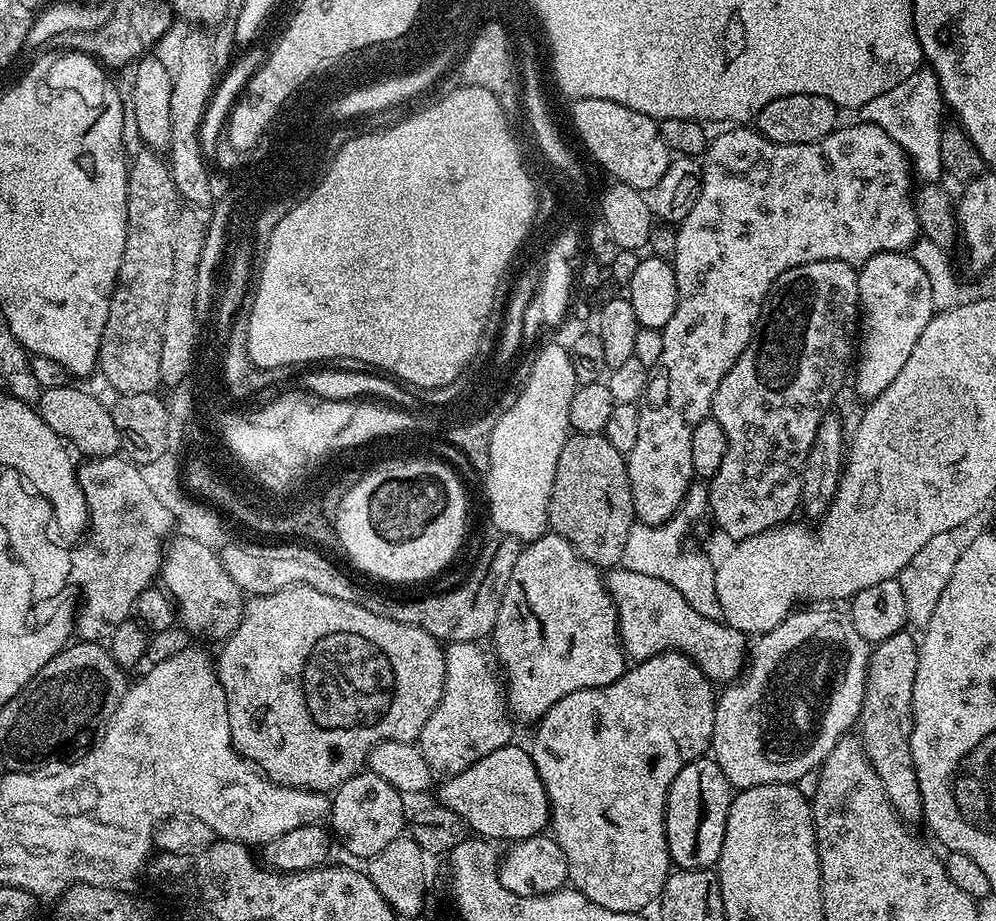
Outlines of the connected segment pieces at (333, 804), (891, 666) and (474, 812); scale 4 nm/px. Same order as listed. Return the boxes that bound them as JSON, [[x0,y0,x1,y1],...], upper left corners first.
[[330,771,406,862],[858,630,924,822],[437,742,551,842]]

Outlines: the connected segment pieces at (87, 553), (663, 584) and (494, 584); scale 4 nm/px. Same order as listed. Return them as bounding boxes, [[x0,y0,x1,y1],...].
[[71,454,174,642],[606,566,746,686],[218,534,522,644]]

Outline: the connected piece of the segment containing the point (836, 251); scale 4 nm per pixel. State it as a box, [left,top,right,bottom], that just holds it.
[627,122,920,524]

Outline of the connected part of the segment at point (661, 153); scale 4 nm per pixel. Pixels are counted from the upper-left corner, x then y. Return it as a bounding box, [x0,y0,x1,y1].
[572,98,670,193]

